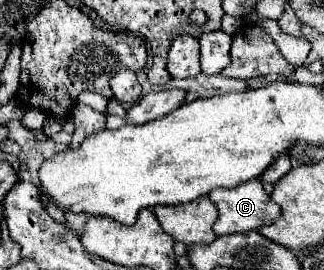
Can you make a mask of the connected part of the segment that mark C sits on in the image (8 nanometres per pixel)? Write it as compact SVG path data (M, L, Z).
M259 180L241 182L241 186L233 186L233 188L211 190L209 200L215 204L215 208L219 212L219 218L213 224L213 230L215 230L217 236L259 230L261 226L275 222L281 216L281 208L269 198L269 194L263 190L263 184Z

